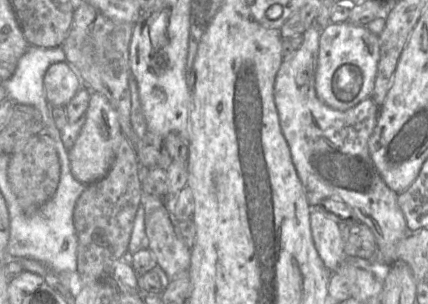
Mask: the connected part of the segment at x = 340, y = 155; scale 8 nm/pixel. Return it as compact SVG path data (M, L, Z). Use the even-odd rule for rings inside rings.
M312 25L303 34L303 43L290 58L284 58L275 79L274 101L282 133L290 149L298 177L310 206L327 198L339 198L355 213L357 220L366 224L374 234L378 255L384 262L394 264L394 248L408 235L406 220L398 205L398 194L391 190L378 173L369 153L368 140L377 123L380 107L368 97L347 110L336 110L323 103L315 90L315 71L319 54L321 29Z

